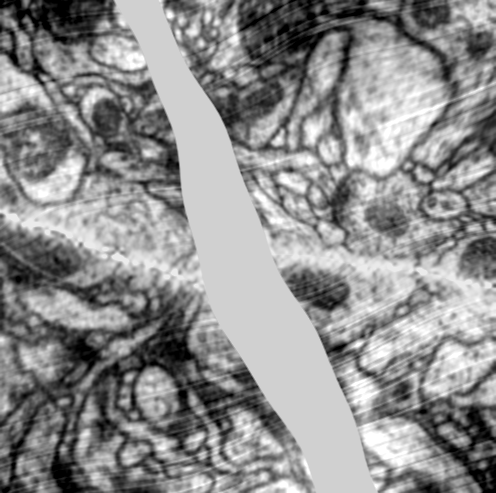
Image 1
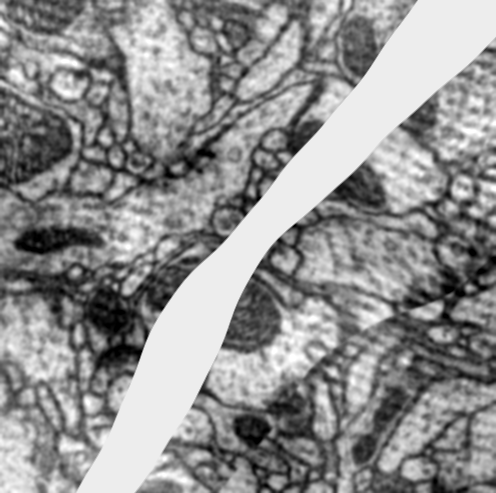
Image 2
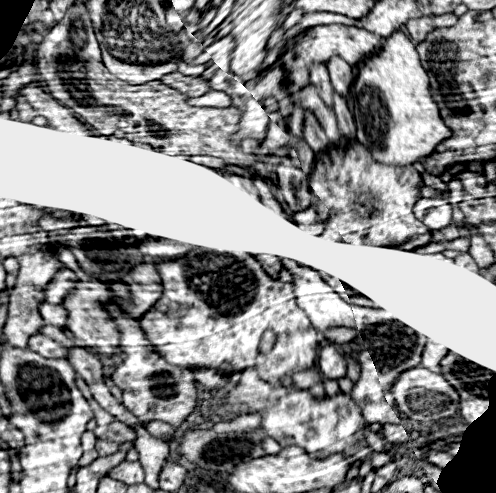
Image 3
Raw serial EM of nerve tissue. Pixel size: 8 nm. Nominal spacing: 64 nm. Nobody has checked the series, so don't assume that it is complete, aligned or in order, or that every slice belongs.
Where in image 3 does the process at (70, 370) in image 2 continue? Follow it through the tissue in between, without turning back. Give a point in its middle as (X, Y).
(10, 227)

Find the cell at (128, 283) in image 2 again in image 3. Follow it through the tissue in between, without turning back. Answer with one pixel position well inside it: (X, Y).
(160, 248)

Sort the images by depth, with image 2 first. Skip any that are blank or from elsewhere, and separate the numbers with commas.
2, 3, 1

